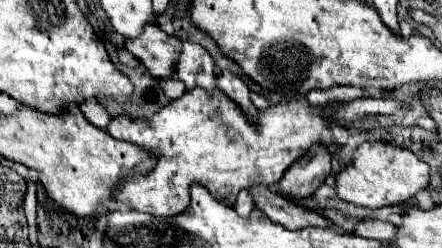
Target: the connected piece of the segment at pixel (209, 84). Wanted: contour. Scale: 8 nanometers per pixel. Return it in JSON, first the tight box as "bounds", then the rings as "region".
{"bounds":[175,43,215,89],"region":[[[183,43],[175,63],[175,75],[187,85],[187,89],[215,89],[215,63],[211,55],[197,43]]]}

